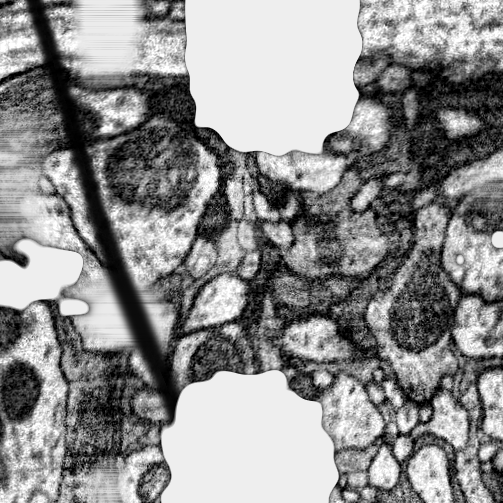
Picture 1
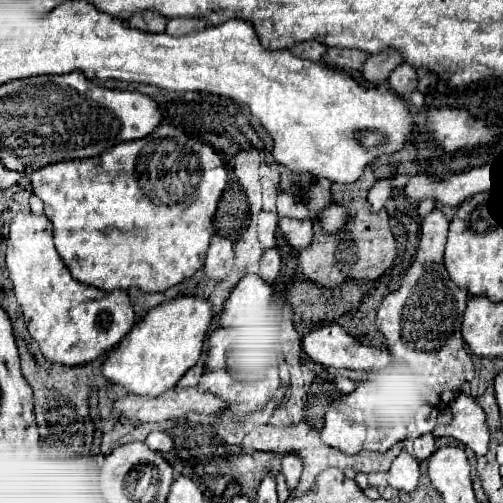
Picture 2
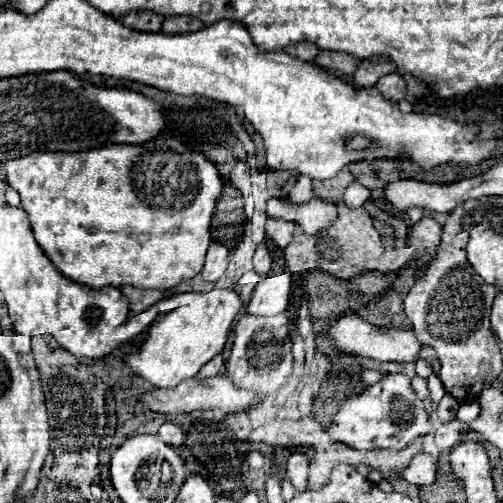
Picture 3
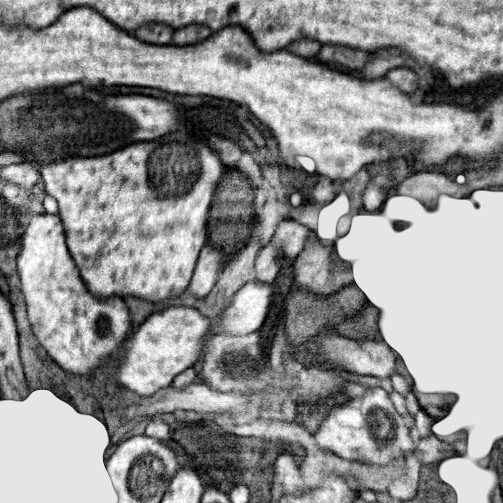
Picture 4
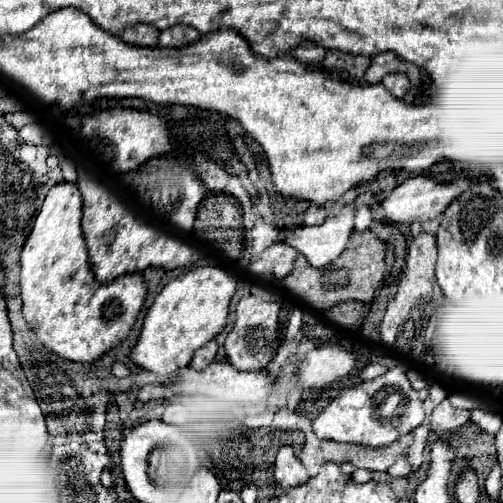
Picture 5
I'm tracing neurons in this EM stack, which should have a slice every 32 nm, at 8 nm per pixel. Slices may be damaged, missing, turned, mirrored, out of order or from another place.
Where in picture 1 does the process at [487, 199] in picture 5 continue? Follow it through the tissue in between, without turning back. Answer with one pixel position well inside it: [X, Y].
[486, 247]

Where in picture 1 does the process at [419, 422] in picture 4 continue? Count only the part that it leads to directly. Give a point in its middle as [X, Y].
[407, 416]

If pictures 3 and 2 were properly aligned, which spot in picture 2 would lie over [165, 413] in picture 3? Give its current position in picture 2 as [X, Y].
[152, 419]

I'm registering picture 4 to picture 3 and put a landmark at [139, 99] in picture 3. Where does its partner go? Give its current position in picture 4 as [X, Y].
[150, 102]

